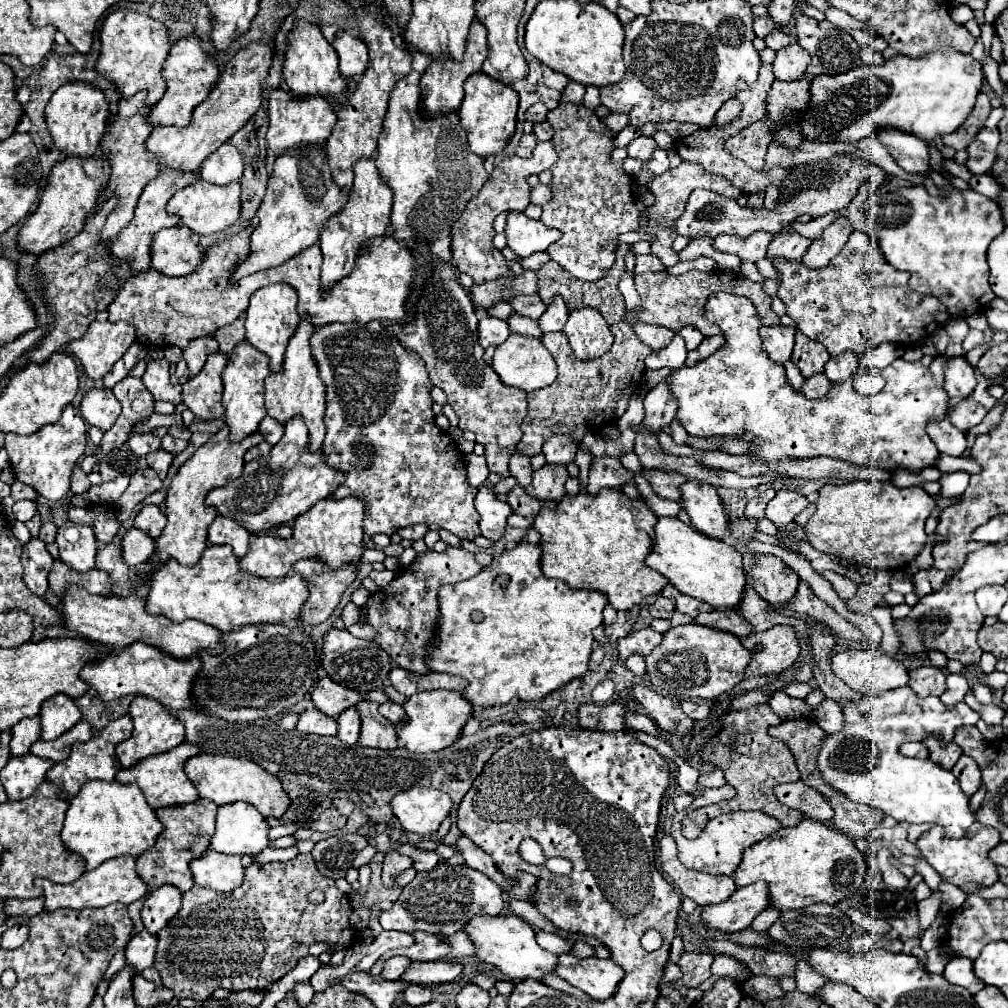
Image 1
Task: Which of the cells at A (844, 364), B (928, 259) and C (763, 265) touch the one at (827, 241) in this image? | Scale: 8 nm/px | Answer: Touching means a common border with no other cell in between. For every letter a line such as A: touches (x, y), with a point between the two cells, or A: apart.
A: apart
B: touches (848, 222)
C: apart

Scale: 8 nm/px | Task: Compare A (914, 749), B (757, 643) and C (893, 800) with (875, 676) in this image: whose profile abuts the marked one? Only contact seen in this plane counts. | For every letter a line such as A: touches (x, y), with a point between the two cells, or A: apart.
A: apart
B: apart
C: touches (887, 690)

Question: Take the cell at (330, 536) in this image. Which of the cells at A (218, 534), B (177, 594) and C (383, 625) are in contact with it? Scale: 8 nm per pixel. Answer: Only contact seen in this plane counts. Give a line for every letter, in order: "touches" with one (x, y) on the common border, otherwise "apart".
A: touches (249, 547)
B: touches (259, 576)
C: apart

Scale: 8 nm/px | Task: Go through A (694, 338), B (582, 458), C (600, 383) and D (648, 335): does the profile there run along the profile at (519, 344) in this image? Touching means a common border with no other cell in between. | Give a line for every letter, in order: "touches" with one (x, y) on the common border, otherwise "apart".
A: apart
B: apart
C: touches (555, 364)
D: apart

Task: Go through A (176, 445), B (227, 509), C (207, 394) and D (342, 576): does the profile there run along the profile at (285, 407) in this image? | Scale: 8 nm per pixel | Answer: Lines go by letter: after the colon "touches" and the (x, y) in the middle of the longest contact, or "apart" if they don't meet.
A: apart
B: touches (307, 430)
C: apart
D: apart

